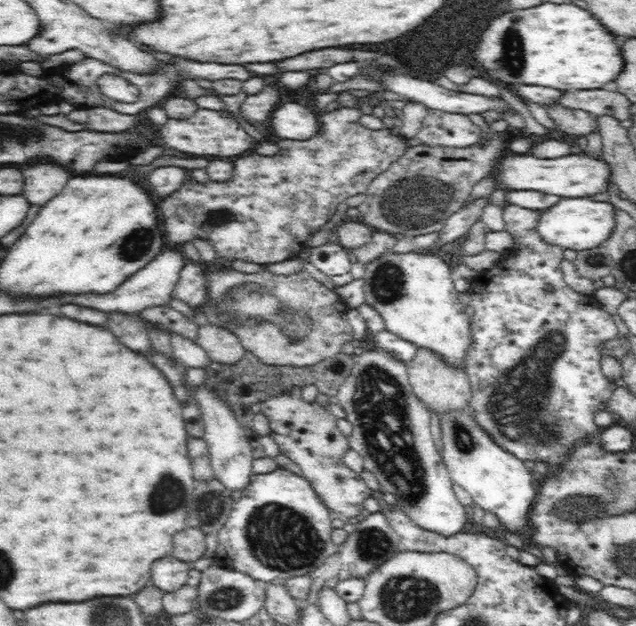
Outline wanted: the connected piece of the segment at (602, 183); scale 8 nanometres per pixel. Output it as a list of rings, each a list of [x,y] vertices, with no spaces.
[[[589,152],[565,154],[559,158],[535,158],[535,156],[507,156],[499,166],[499,182],[507,190],[533,190],[553,194],[562,198],[590,197],[607,191],[610,180],[610,166],[602,156],[592,156]]]

